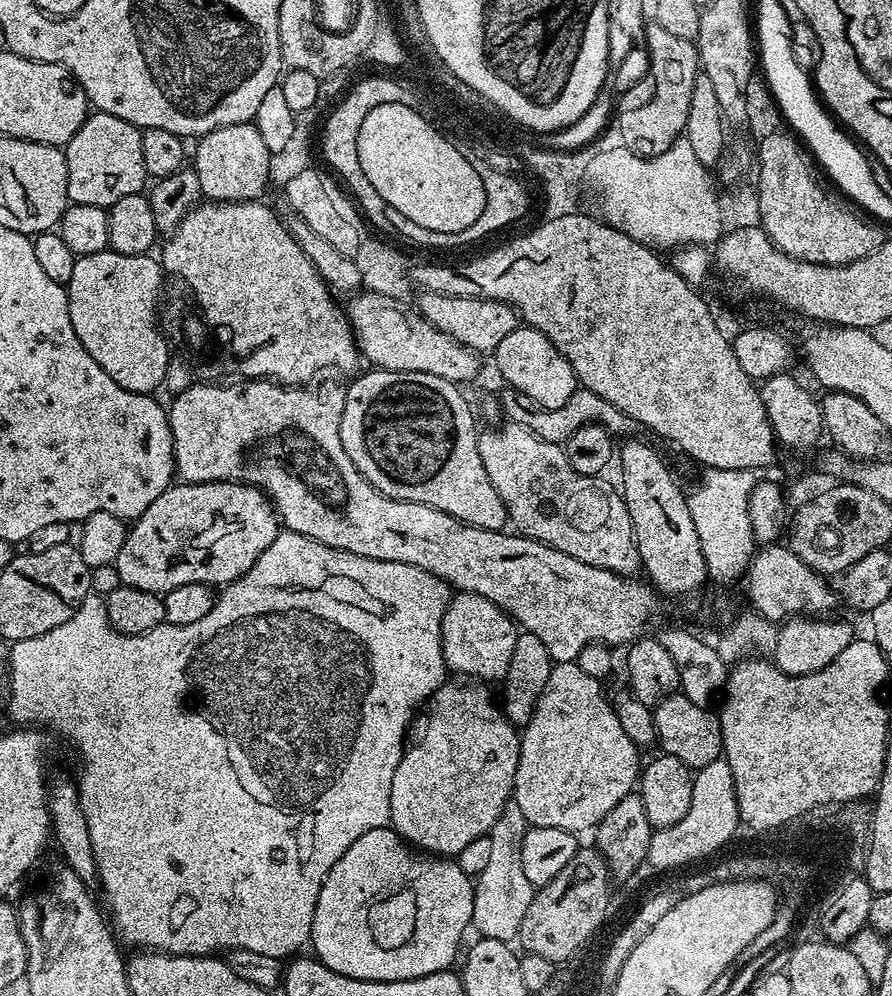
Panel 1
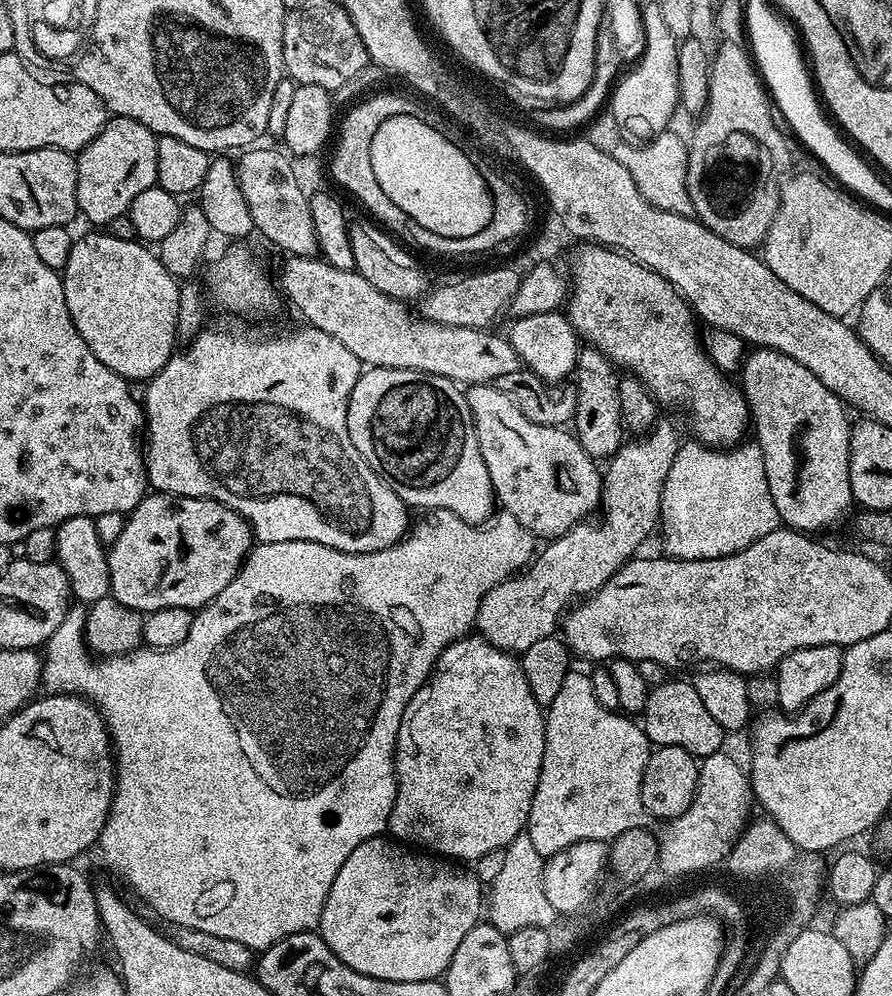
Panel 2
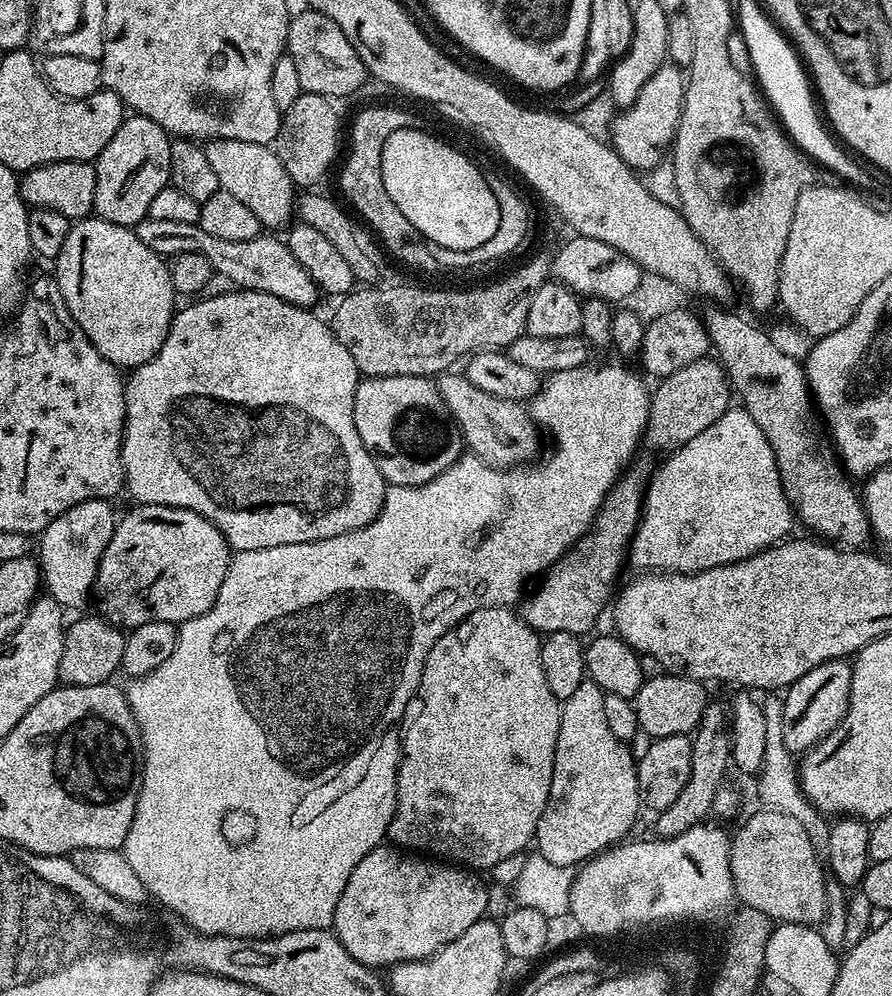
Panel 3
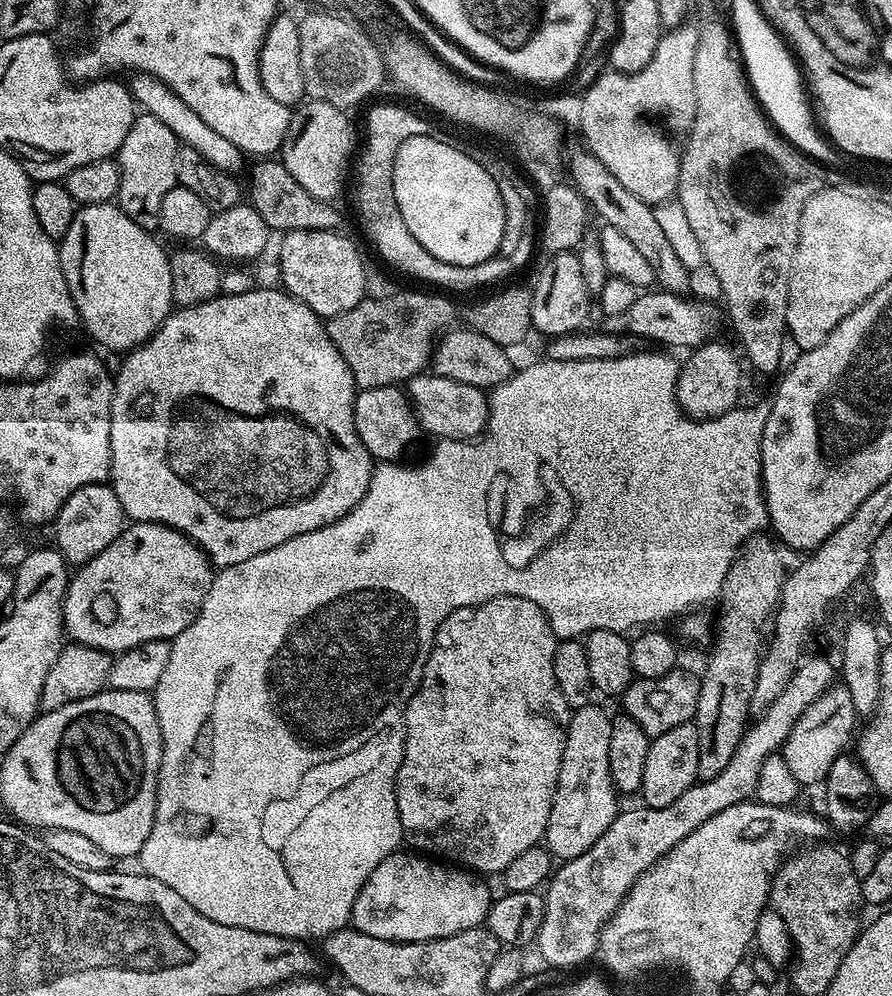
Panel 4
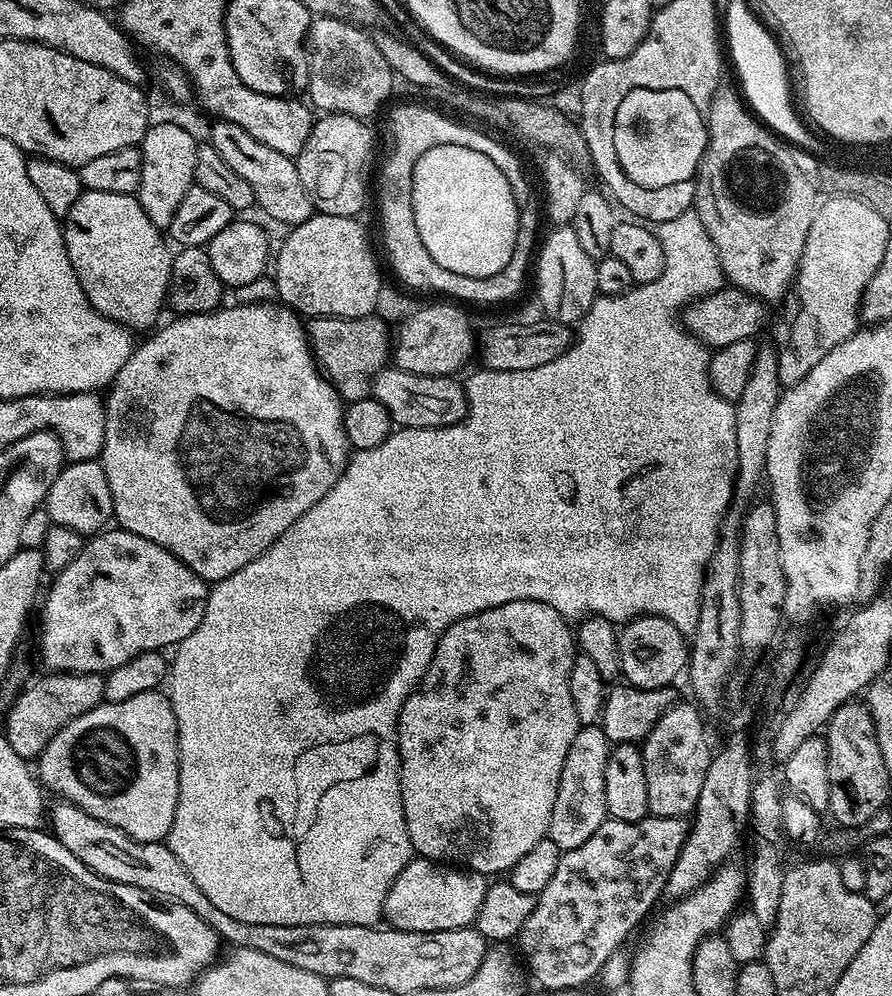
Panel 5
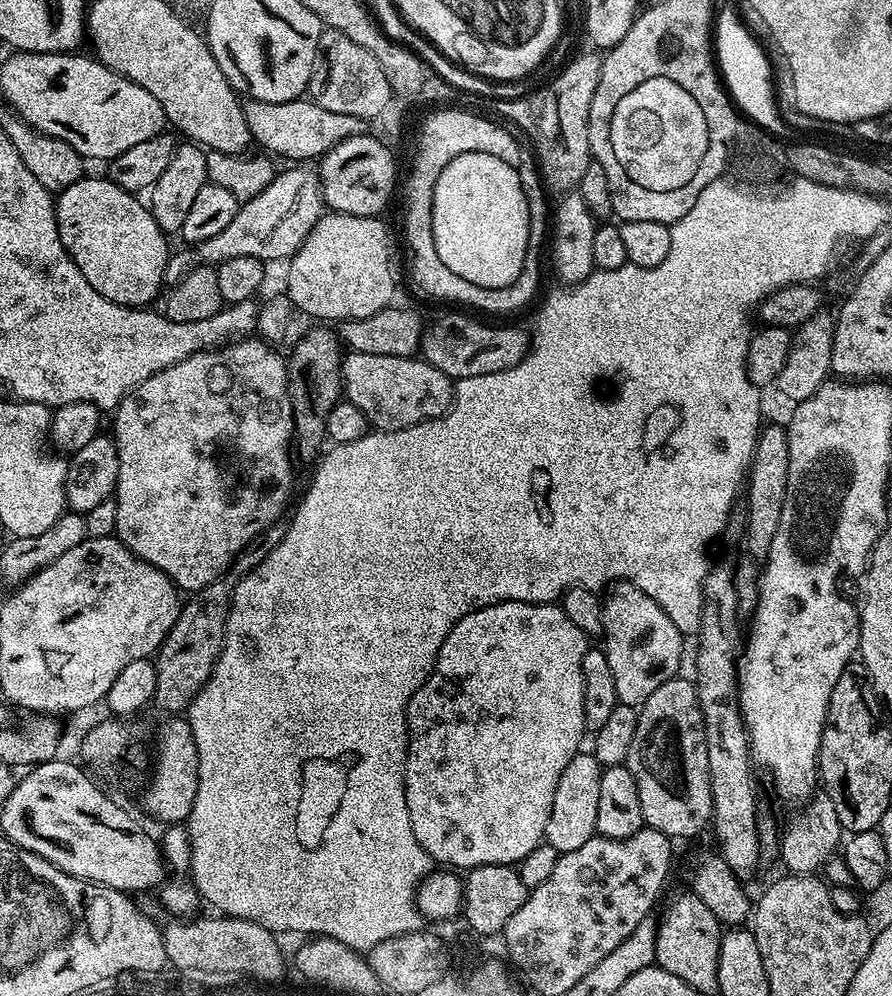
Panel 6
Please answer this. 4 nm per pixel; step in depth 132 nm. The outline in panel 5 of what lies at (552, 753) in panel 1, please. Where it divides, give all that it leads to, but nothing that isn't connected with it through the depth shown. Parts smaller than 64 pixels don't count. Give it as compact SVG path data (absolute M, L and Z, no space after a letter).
M599 723L583 725L574 734L574 742L570 742L570 754L566 754L566 762L562 766L562 778L558 782L558 798L554 798L554 814L550 814L550 826L547 834L547 839L558 842L558 846L562 850L582 846L582 842L586 842L586 838L590 838L590 834L594 834L594 830L598 830L598 826L602 826L602 822L609 819L608 811L606 810L606 762L608 761L609 747L606 734L600 729Z

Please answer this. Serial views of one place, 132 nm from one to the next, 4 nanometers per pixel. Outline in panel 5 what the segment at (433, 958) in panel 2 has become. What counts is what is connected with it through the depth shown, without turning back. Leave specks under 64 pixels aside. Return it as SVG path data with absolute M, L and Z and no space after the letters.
M414 858L394 878L386 894L383 919L407 932L441 932L475 925L489 881L485 873L461 870L444 862Z

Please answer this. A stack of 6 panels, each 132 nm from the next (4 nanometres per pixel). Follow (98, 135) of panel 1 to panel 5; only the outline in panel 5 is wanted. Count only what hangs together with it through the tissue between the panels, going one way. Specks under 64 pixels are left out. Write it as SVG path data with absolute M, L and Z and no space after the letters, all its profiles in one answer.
M153 123L138 147L142 154L142 178L138 189L140 205L156 228L167 230L170 222L174 222L182 198L186 198L186 190L194 187L198 140L180 124Z

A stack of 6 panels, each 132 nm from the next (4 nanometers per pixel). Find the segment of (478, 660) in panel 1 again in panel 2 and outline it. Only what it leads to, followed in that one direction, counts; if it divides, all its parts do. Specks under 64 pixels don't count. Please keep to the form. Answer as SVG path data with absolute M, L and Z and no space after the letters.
M663 420L655 423L645 434L624 442L607 461L608 469L605 467L602 472L599 515L581 520L579 525L569 530L565 536L557 536L551 542L545 543L548 545L545 548L543 545L542 551L523 574L503 580L483 596L478 606L474 628L487 644L502 648L505 652L522 654L530 650L534 642L557 635L558 625L569 607L568 600L587 598L597 592L606 581L614 578L614 574L623 564L627 564L639 553L636 551L647 542L648 535L657 531L664 479L670 474L670 466L674 466L674 458L680 452L682 443L682 437L676 433L675 426L670 421Z

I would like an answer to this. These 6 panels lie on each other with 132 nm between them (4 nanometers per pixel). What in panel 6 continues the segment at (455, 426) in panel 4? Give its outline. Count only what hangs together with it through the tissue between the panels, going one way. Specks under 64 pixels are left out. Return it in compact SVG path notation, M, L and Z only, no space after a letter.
M348 352L343 357L342 367L343 395L366 414L373 429L408 428L411 424L443 416L452 405L453 377L442 374L442 370L423 358Z

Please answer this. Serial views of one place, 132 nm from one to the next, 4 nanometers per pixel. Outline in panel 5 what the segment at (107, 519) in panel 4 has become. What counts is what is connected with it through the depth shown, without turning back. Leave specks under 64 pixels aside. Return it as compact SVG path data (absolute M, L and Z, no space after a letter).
M99 459L65 463L53 485L50 486L43 507L53 524L66 526L85 538L91 538L105 531L114 520L112 515L114 502L110 498L110 482L106 482L104 465Z

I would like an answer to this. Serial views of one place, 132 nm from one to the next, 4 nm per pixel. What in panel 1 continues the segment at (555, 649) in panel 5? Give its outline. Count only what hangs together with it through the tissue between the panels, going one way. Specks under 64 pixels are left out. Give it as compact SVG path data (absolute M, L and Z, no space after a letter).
M452 678L441 684L440 689L426 702L426 707L423 709L423 712L425 711L424 717L422 717L422 712L419 719L415 721L414 736L416 732L417 740L413 744L411 741L405 747L404 757L398 762L398 766L394 770L394 782L390 786L391 827L395 828L396 833L409 845L415 846L425 853L435 854L441 858L455 858L469 842L474 842L474 838L482 838L489 835L494 822L502 814L503 807L506 806L508 800L512 799L514 774L518 770L518 758L520 757L520 732L517 725L508 721L508 717L504 715L501 705L497 701L496 704L492 701L488 688L489 685L487 683L473 682L468 678Z

